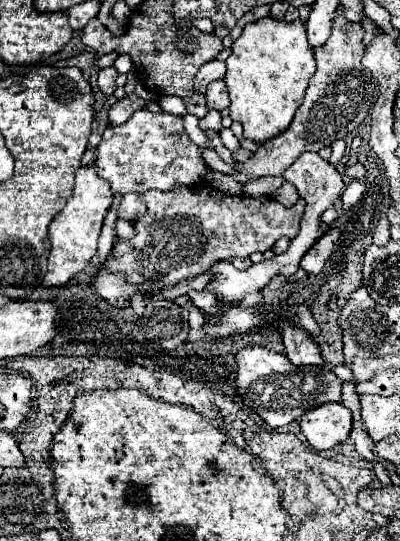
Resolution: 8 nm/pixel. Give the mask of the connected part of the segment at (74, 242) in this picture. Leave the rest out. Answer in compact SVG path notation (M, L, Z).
M78 168L76 170L76 184L72 190L72 196L68 198L66 206L54 216L50 224L50 242L52 250L48 256L48 272L44 276L44 288L52 286L64 286L70 278L74 278L80 270L84 270L96 250L98 250L98 236L104 222L104 216L112 204L112 190L108 182L98 178L96 168Z

